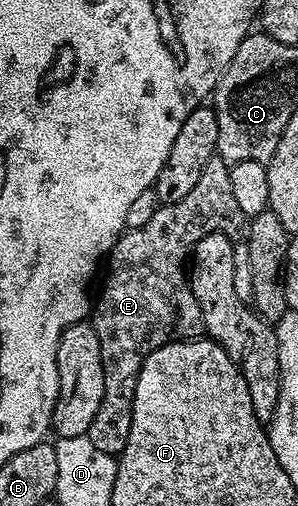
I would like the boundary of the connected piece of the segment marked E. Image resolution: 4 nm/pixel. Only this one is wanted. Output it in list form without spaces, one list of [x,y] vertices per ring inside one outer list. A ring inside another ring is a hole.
[[[211,158],[195,187],[182,200],[160,205],[149,224],[120,234],[105,259],[107,275],[89,310],[89,321],[101,348],[105,396],[101,396],[101,408],[97,408],[97,416],[93,416],[86,433],[101,452],[118,456],[129,440],[135,378],[144,360],[169,342],[195,340],[204,333],[185,267],[202,238],[210,234],[235,236],[244,225],[245,216],[237,208],[229,184],[230,171],[225,160]]]

